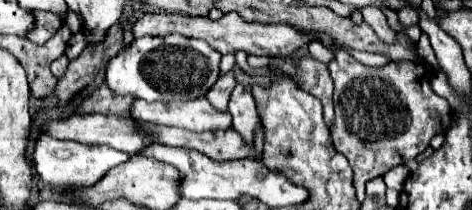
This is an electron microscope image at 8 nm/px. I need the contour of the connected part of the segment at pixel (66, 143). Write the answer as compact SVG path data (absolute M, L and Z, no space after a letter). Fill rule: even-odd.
M42 134L36 138L34 154L32 154L32 164L38 176L42 178L44 184L52 184L52 186L74 186L74 184L92 186L112 166L126 162L126 160L128 160L126 152L118 152L110 146L90 146L90 144L82 144L74 140L58 140L48 134Z

